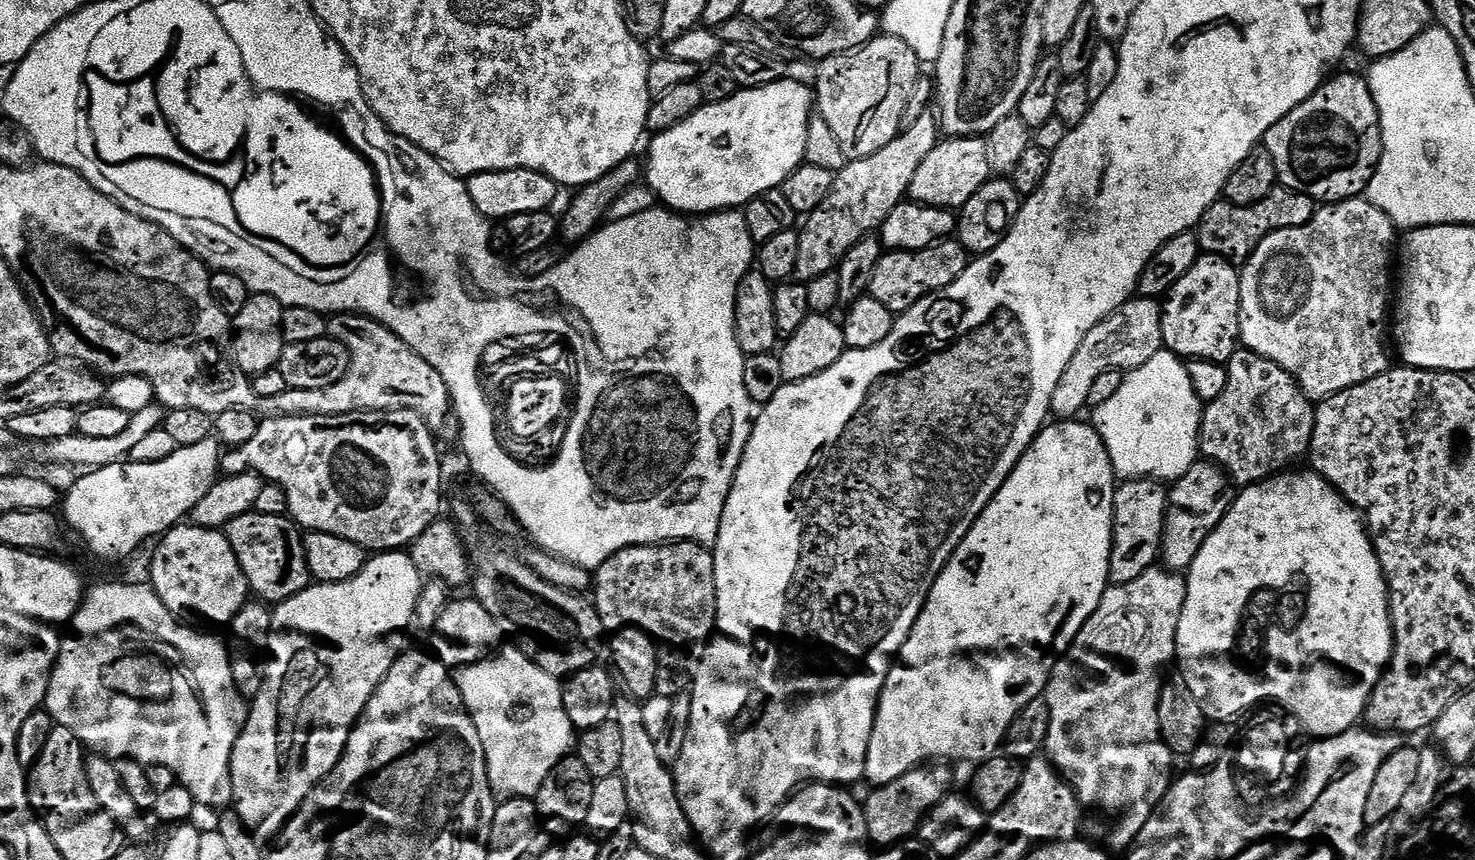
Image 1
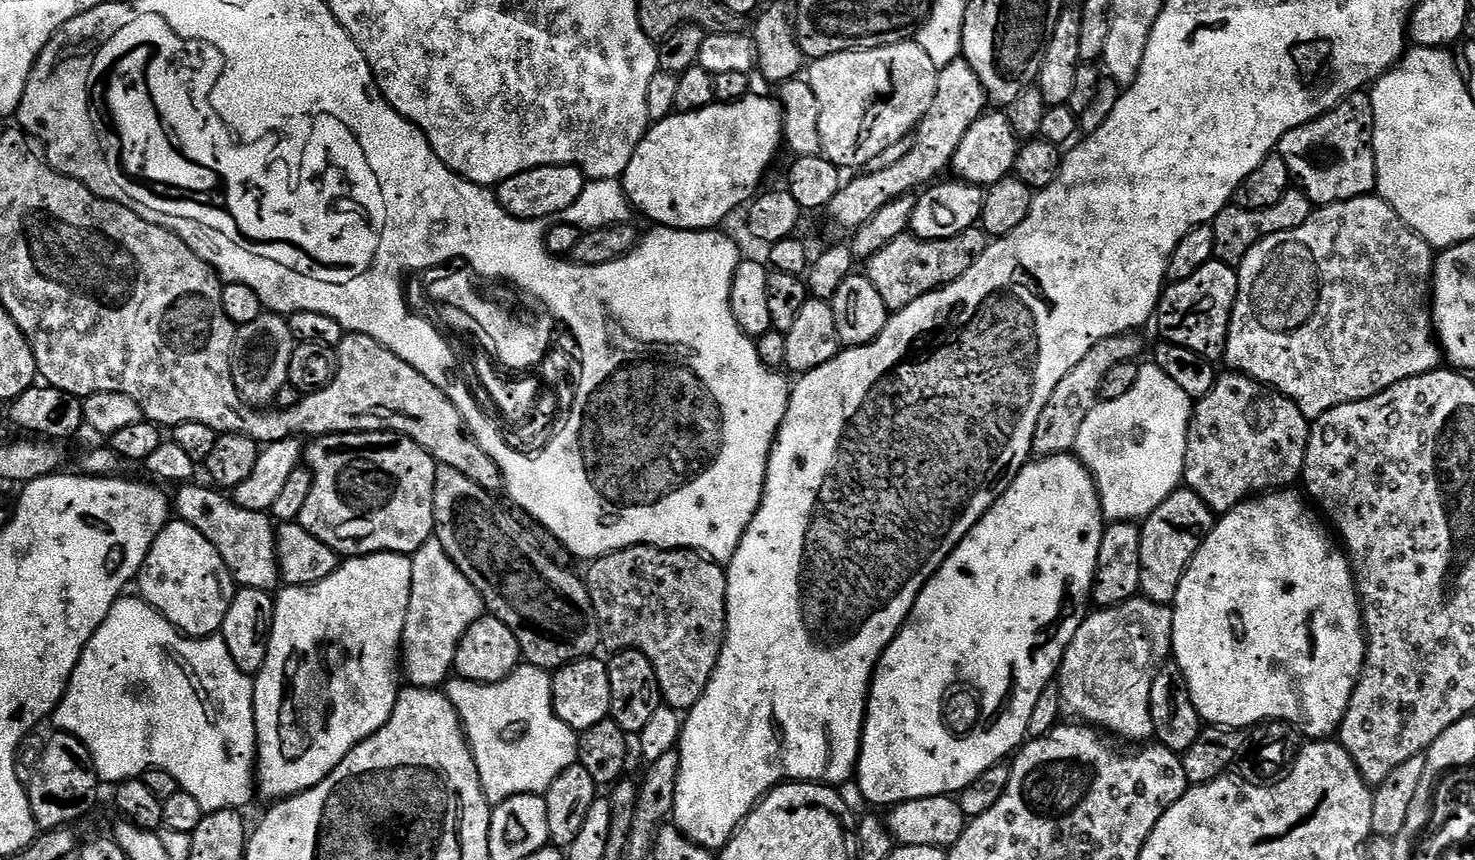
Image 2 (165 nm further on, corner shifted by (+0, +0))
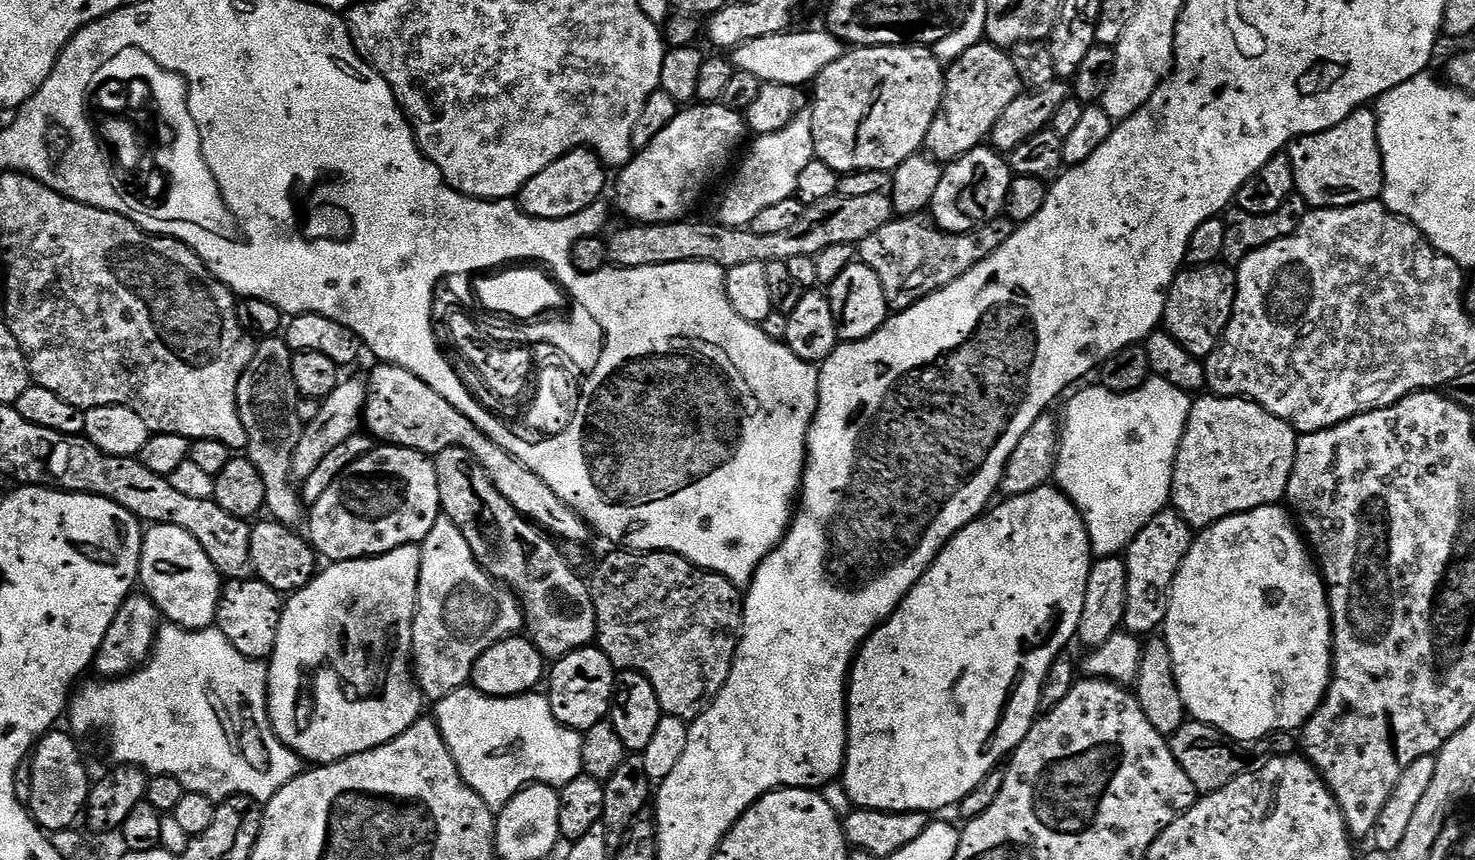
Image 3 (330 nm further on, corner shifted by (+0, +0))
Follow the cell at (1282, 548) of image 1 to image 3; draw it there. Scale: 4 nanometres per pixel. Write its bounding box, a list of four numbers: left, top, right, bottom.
[1162,504,1334,742]

